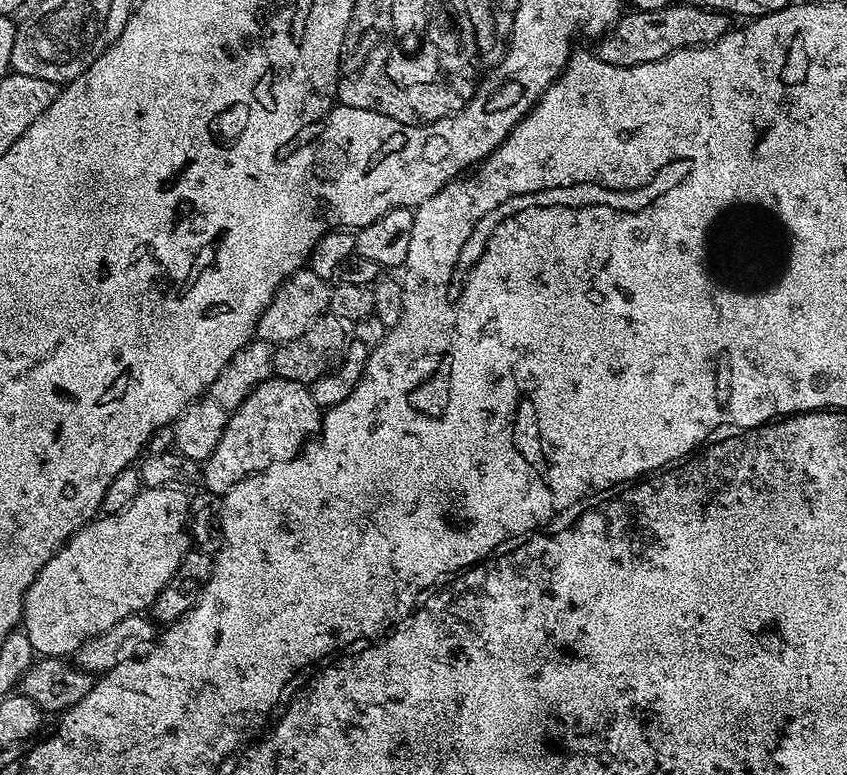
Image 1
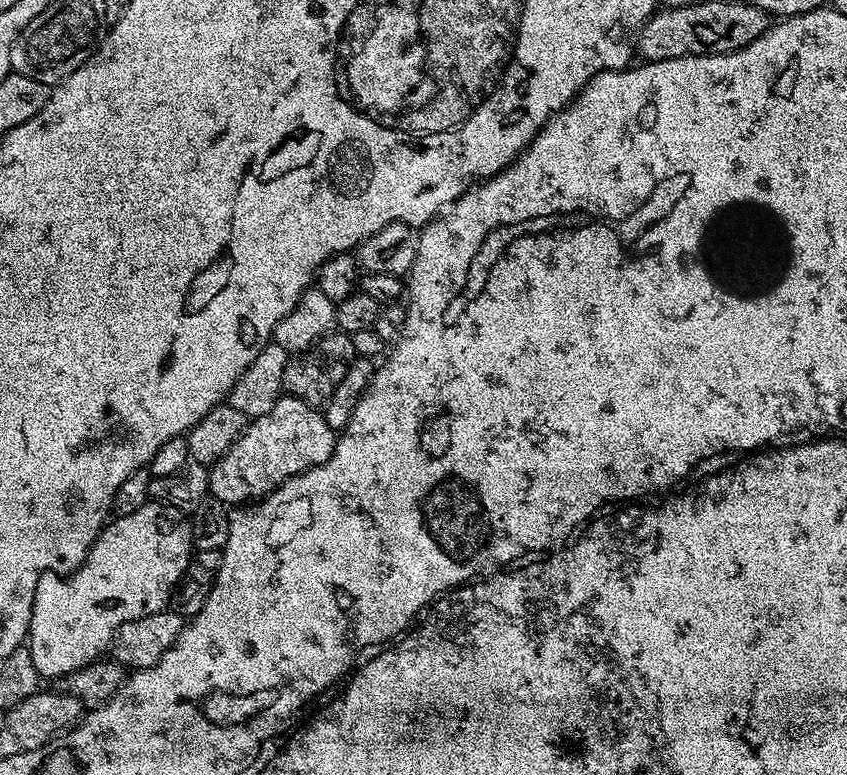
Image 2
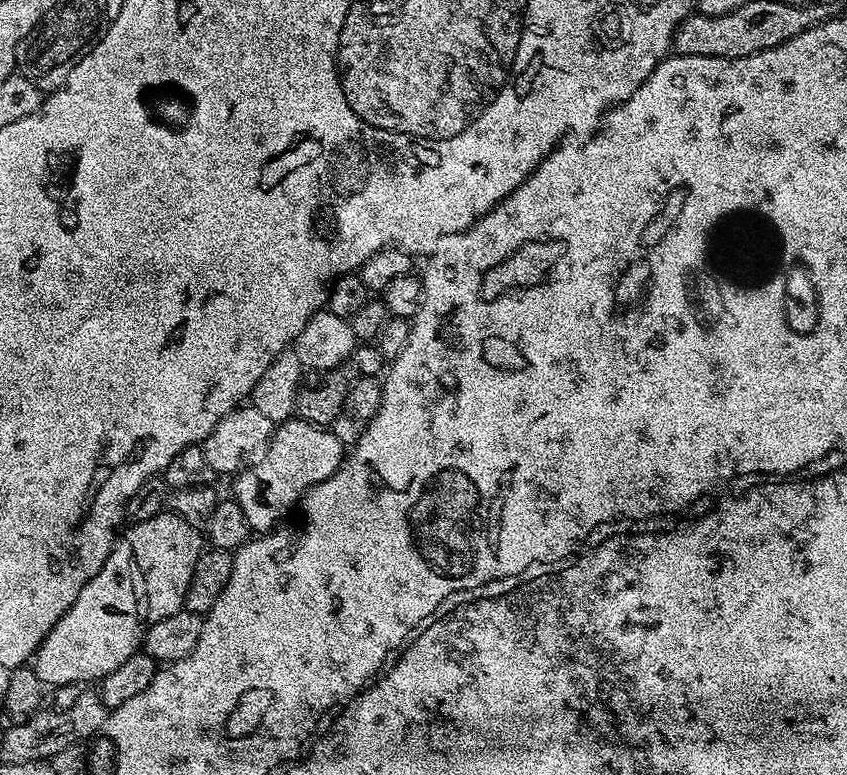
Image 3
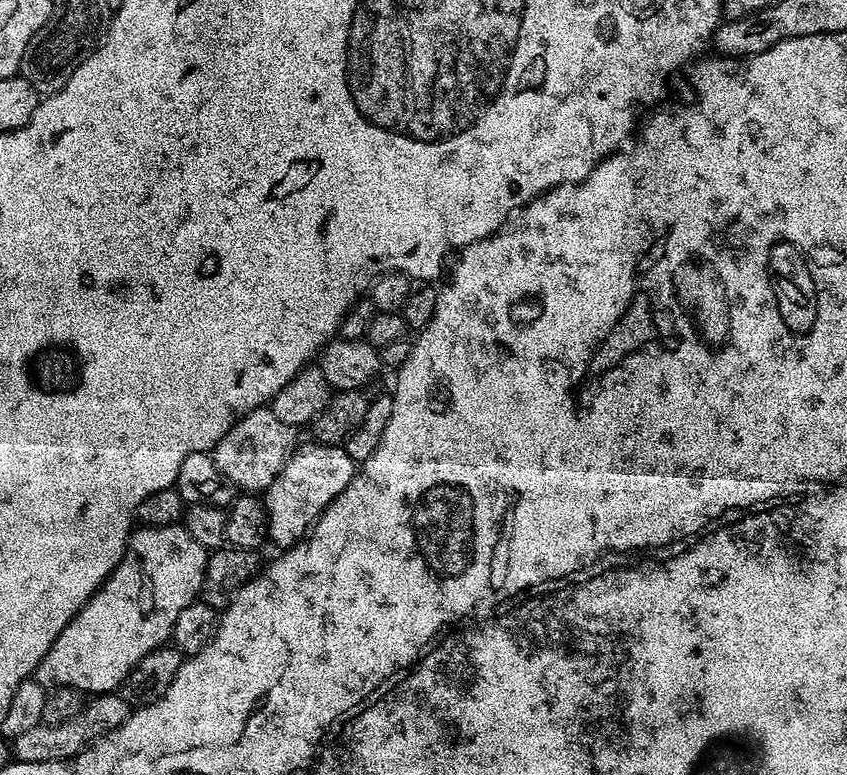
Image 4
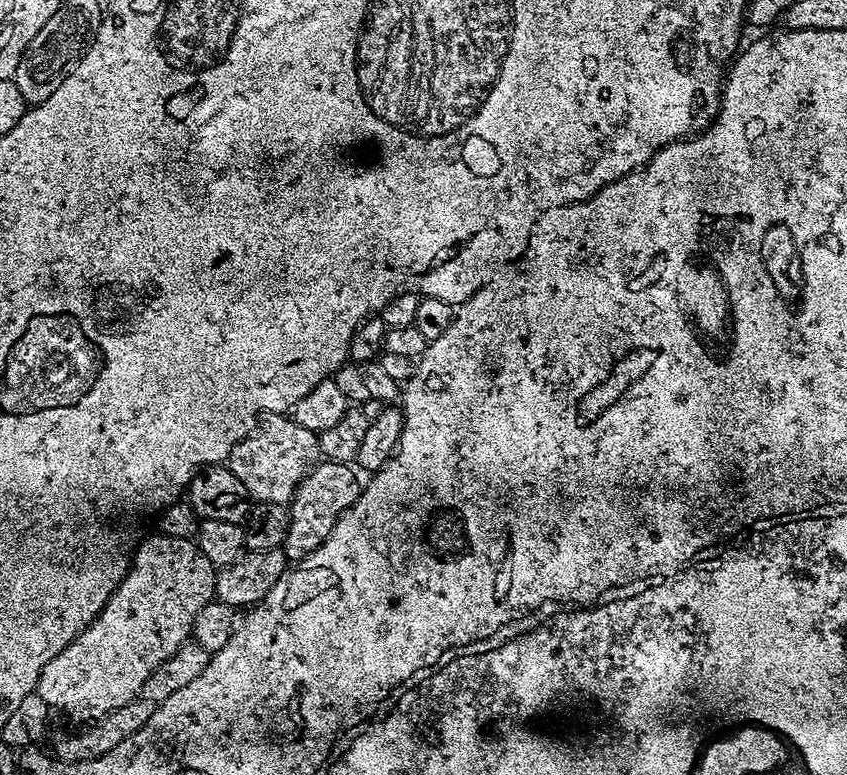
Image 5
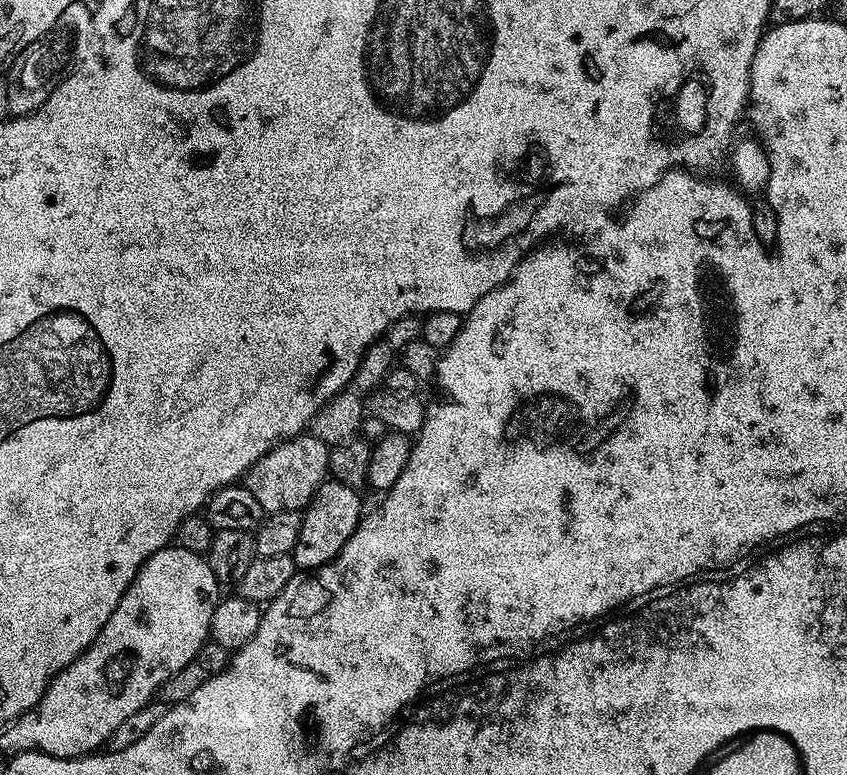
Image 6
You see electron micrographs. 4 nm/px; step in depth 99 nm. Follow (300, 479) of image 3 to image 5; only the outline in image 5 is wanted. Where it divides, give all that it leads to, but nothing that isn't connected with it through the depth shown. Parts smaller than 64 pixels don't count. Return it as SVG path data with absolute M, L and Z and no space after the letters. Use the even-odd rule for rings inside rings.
M324 460L309 471L304 480L296 487L288 508L288 533L283 542L284 555L289 561L299 562L306 559L334 530L338 518L358 497L361 481L356 481L358 472L355 467L339 464L336 460Z

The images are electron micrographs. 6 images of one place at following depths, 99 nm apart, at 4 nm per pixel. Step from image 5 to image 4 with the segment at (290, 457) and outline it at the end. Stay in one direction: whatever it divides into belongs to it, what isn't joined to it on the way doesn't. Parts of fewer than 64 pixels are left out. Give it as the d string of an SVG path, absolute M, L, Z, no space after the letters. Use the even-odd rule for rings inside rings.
M271 407L256 408L232 426L217 442L210 455L227 483L229 480L230 483L237 484L245 493L260 494L270 487L297 447L296 432L293 425L274 418Z

